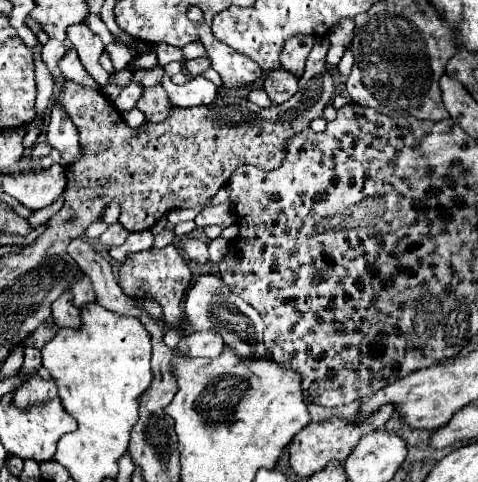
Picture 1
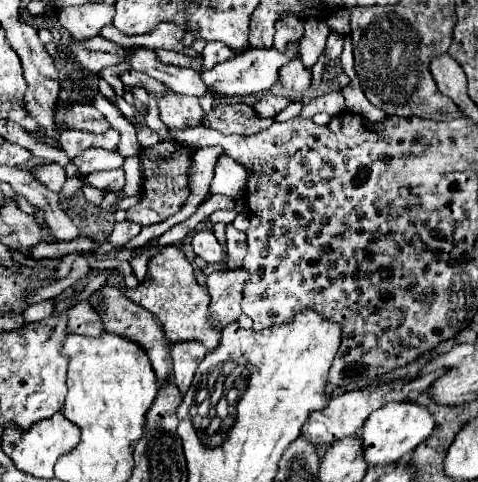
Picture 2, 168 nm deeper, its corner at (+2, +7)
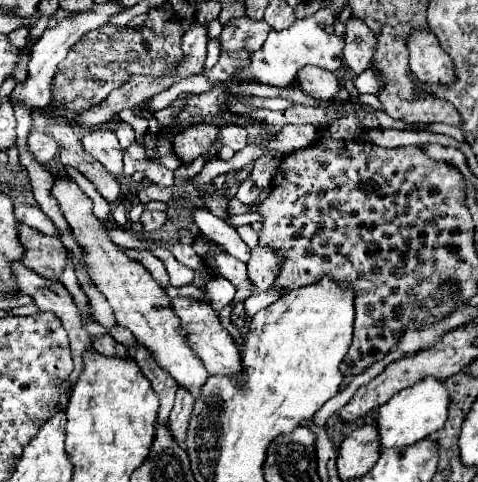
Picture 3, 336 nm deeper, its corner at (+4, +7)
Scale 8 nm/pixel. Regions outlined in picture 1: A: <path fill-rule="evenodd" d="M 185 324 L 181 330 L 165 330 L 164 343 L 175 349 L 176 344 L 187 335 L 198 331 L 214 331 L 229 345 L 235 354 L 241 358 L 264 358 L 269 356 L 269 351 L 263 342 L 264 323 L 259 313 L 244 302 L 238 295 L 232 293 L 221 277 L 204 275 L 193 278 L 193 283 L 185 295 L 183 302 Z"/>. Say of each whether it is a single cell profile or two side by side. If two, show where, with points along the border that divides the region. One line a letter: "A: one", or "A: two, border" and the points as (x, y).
A: one

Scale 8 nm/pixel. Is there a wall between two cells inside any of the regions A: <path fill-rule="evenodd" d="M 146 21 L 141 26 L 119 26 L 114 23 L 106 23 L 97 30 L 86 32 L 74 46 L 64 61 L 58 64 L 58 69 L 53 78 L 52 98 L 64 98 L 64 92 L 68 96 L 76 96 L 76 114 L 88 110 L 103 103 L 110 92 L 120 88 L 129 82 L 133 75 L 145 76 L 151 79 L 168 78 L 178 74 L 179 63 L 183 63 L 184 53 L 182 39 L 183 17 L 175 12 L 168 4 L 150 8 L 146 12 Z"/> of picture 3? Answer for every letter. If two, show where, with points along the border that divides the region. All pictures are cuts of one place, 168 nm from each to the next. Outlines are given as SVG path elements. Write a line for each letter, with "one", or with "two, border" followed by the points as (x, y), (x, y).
A: one

